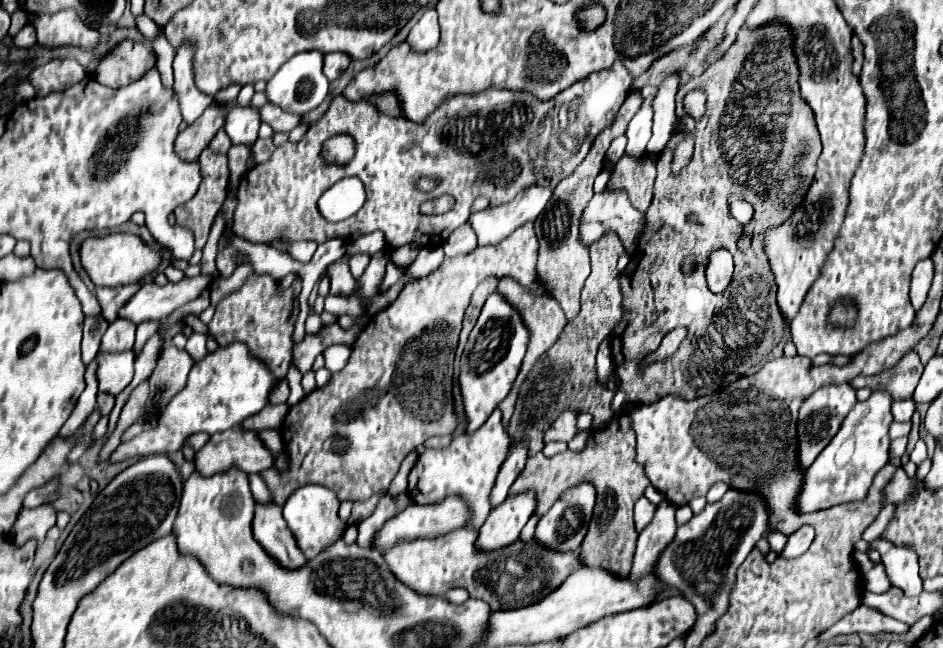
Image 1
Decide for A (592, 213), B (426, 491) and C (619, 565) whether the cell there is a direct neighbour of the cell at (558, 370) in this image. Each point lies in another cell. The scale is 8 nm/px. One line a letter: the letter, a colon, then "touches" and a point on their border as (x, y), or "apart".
A: touches (616, 234)
B: touches (509, 434)
C: touches (604, 425)

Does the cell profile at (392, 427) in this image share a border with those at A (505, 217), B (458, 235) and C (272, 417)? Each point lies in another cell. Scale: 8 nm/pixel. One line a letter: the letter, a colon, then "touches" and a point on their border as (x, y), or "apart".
A: touches (507, 236)
B: touches (462, 253)
C: touches (285, 417)

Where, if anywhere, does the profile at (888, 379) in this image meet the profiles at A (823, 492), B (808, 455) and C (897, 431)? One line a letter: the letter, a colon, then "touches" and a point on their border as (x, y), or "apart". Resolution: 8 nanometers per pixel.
A: touches (886, 390)
B: touches (852, 387)
C: apart

